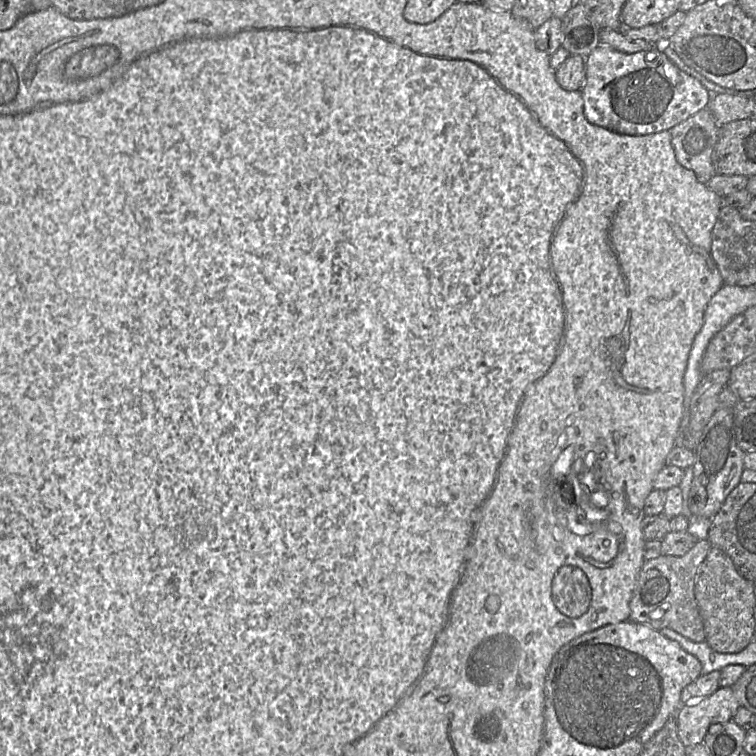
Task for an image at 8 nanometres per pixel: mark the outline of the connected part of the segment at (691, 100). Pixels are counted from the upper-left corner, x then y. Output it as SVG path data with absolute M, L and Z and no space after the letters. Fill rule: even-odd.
M661 41L651 49L636 53L624 53L610 46L597 46L586 57L586 78L581 94L584 115L590 123L627 135L648 135L669 130L706 108L712 97L712 93L699 80L680 70L665 55Z

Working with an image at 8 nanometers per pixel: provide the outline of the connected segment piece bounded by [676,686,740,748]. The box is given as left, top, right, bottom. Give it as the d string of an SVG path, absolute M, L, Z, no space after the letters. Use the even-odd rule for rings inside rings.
M719 688L713 694L683 704L676 714L678 736L685 747L703 744L711 725L733 719L740 704L731 688Z

